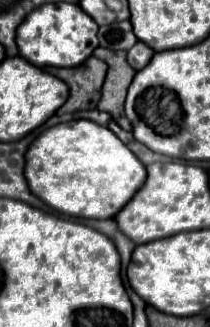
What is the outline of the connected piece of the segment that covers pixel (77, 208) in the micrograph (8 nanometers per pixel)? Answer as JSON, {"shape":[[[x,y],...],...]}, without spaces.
{"shape":[[[87,119],[53,125],[37,135],[25,153],[25,179],[33,195],[73,217],[109,219],[141,185],[143,163],[107,127]]]}

